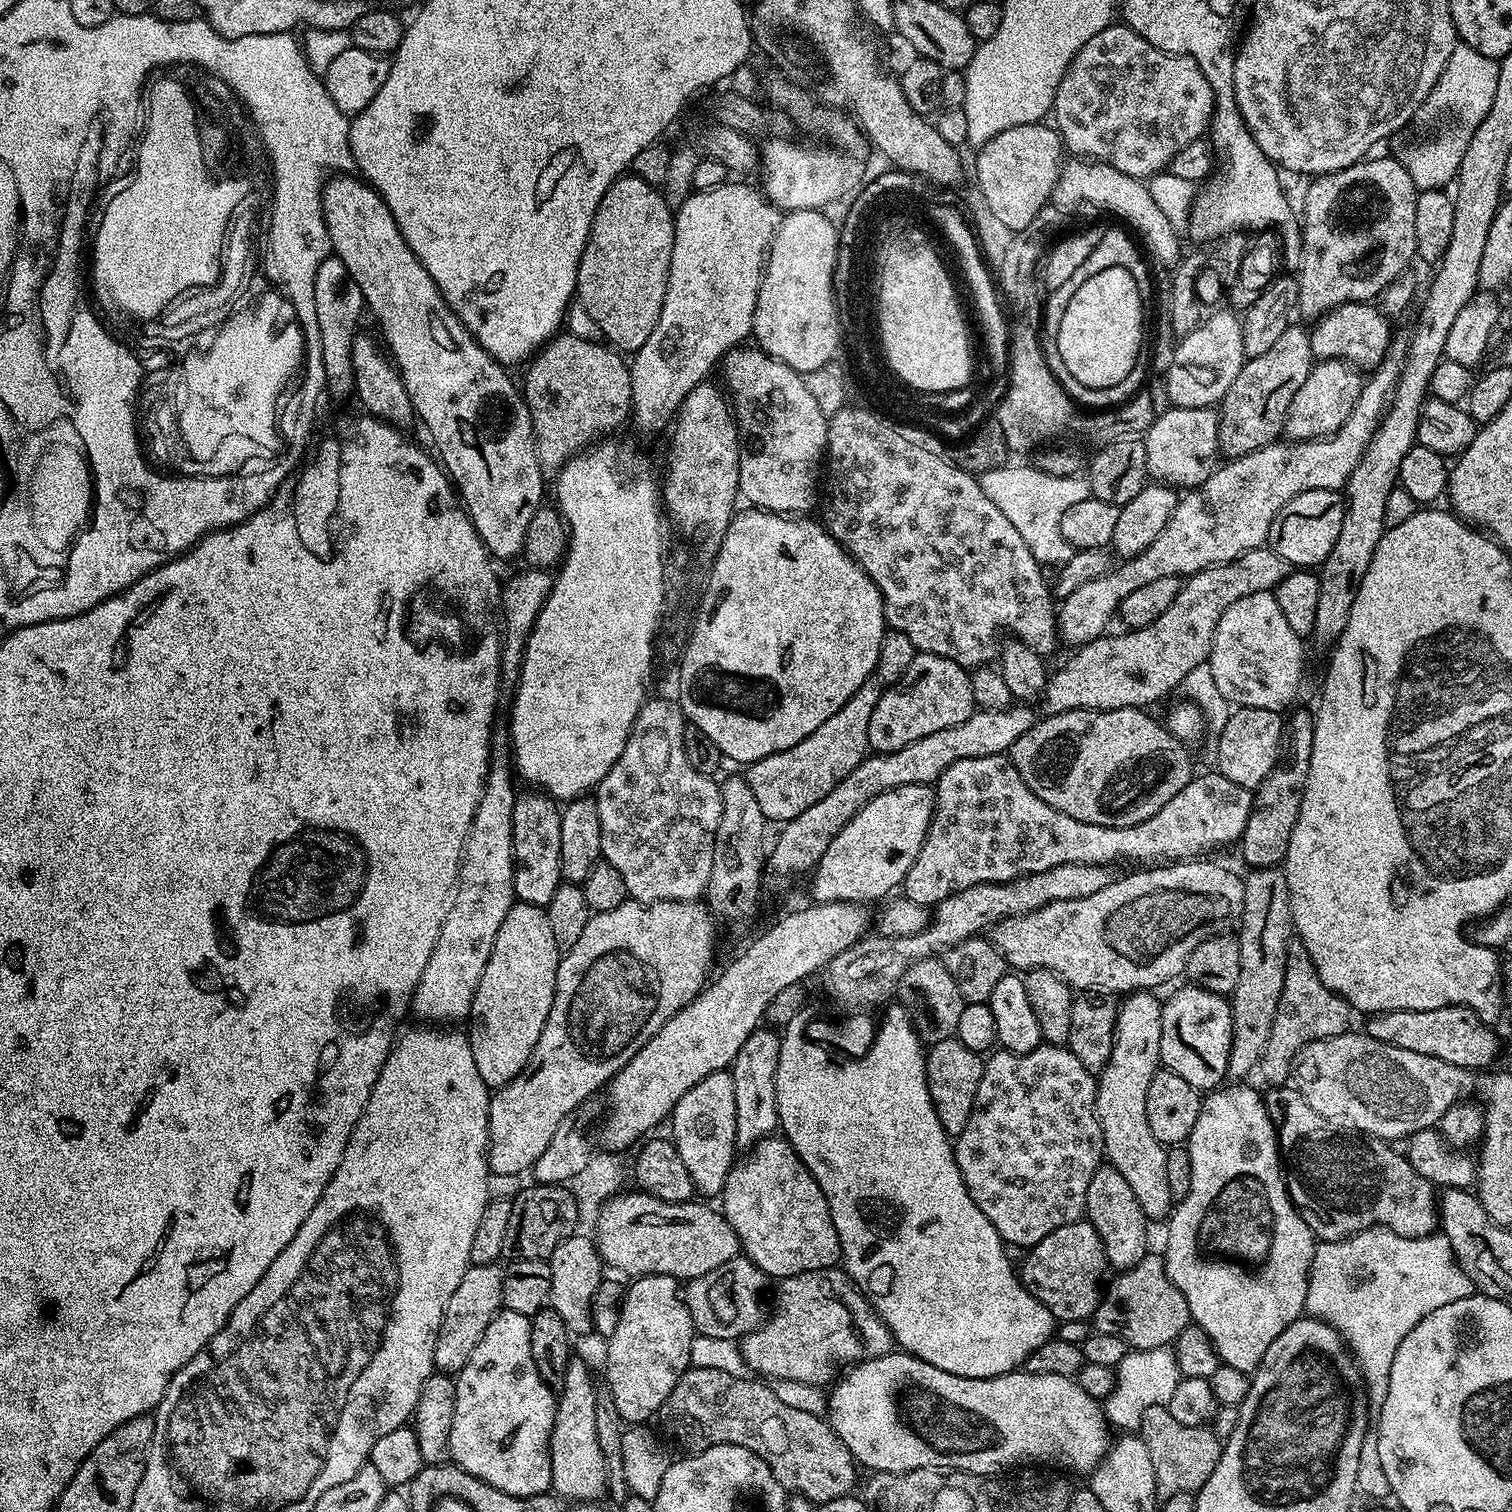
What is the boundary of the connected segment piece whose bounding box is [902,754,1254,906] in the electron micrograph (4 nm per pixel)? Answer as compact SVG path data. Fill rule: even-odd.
M1001 754L987 756L986 758L962 758L962 762L954 762L954 766L946 769L934 785L936 809L932 812L932 821L928 827L926 838L922 842L922 850L918 850L918 858L914 858L914 866L910 866L910 870L904 879L902 885L903 895L919 904L935 906L941 904L946 898L950 898L950 894L958 894L970 886L1005 884L1018 879L1019 876L1029 876L1046 870L1054 870L1054 866L1062 866L1063 864L1116 866L1119 860L1137 860L1140 863L1137 865L1140 866L1156 866L1161 862L1187 862L1193 858L1203 857L1205 854L1212 854L1208 852L1214 851L1215 848L1224 848L1227 844L1235 845L1239 841L1240 835L1246 830L1246 822L1250 818L1254 796L1249 789L1238 786L1238 782L1230 782L1230 778L1223 776L1220 771L1211 771L1206 773L1205 776L1193 775L1192 780L1186 782L1186 786L1182 786L1182 790L1178 790L1178 794L1174 794L1174 798L1170 798L1170 802L1166 802L1166 806L1162 806L1162 810L1158 810L1158 814L1154 814L1154 818L1146 818L1146 822L1138 822L1129 828L1111 828L1110 826L1094 826L1086 822L1078 822L1078 818L1070 818L1070 814L1066 814L1062 810L1054 810L1054 806L1046 806L1046 802L1042 802L1042 798L1038 798L1038 794L1034 794L1034 790L1030 790L1030 786L1026 786L1026 782L1022 780L1022 774L1018 774L1018 770L1012 765L1012 761L1007 755Z

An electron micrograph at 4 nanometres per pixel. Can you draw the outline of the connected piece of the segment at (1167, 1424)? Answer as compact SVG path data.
M1162 1405L1151 1406L1142 1414L1138 1435L1144 1440L1146 1448L1150 1452L1150 1459L1154 1466L1154 1482L1157 1486L1157 1498L1163 1502L1166 1498L1174 1498L1179 1492L1199 1492L1201 1486L1214 1474L1214 1466L1218 1466L1221 1437L1212 1431L1211 1427L1205 1426L1182 1426L1182 1422L1174 1422L1174 1414L1168 1412L1167 1407Z

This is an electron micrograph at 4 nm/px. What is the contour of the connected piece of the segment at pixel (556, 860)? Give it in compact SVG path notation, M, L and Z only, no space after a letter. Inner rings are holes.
M524 791L517 795L512 815L512 891L521 904L547 906L562 882L561 809L546 792Z

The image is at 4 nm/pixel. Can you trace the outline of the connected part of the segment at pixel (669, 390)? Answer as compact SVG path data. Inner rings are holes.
M726 182L717 188L711 188L705 192L693 191L682 202L680 208L675 209L674 219L676 229L674 230L674 250L670 258L670 274L666 282L666 298L662 302L662 314L658 314L658 326L650 333L650 338L646 338L646 346L642 346L631 357L628 373L630 374L630 390L632 391L632 411L630 413L631 423L636 423L636 428L640 432L660 432L664 427L667 429L673 423L675 414L680 409L681 402L694 390L694 386L705 383L709 379L708 371L712 367L719 365L724 357L728 355L730 349L743 345L744 339L752 336L752 323L754 322L754 306L758 302L758 290L760 289L760 277L764 274L764 265L768 254L768 247L772 244L772 239L776 233L776 228L782 219L781 209L775 204L771 204L767 196L759 187L751 188L748 184L732 184Z

